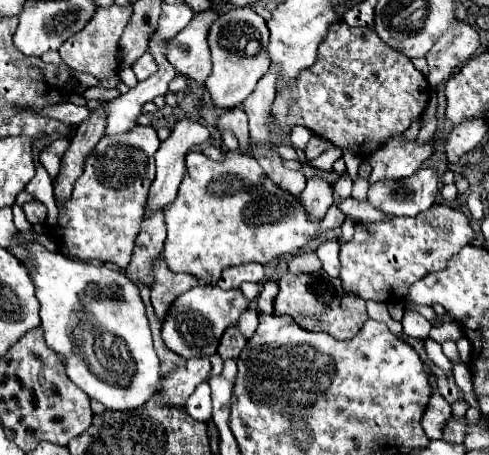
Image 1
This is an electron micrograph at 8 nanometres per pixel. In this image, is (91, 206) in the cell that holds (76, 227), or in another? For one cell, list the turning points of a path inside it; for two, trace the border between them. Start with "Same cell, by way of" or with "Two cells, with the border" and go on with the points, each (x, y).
Same cell, by way of (78, 211)

